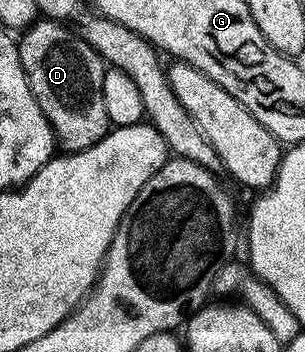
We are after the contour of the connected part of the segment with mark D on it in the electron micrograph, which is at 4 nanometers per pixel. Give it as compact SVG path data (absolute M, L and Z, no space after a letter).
M54 19L36 20L18 38L17 44L23 70L27 72L27 82L45 119L51 124L56 142L67 151L78 151L96 145L109 132L105 99L103 98L105 62L99 52L89 42L81 40L74 29L68 27L64 22Z

